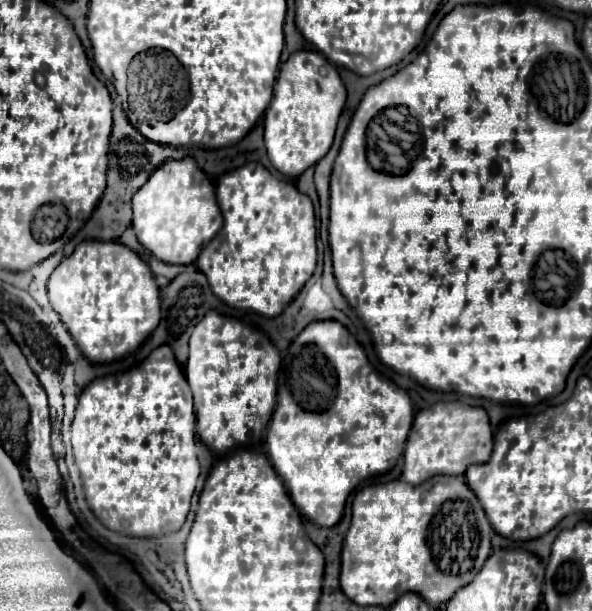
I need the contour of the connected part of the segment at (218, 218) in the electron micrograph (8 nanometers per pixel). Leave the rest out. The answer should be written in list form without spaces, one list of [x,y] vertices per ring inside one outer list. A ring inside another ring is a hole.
[[[192,158],[166,160],[160,168],[156,168],[156,172],[148,178],[148,184],[144,184],[144,188],[140,188],[140,192],[133,196],[132,211],[132,228],[138,236],[138,242],[166,264],[192,264],[204,244],[222,228],[222,214],[216,204],[214,186]]]

